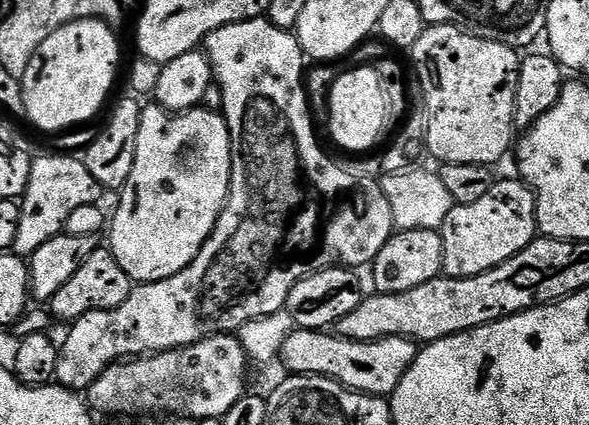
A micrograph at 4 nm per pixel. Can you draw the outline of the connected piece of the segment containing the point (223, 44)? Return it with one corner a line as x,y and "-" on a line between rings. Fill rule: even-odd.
264,16
245,20
237,24
229,24
225,28
217,28
208,36
205,43
207,59
211,61
211,73
214,85
219,86
219,94
223,97
221,113
227,121
229,136
231,137
231,187
225,208
213,228
213,232
207,237
207,242
201,248
201,252
185,267
177,276
169,276
165,280
156,282
138,283
129,292
129,300
125,304
117,304
117,308
89,312
81,316
76,322
70,323
67,339
59,346
57,356
57,372
55,382
66,390
86,392
97,376
105,372
115,362
122,362
136,356
148,354
160,354
166,350
176,350
189,344
197,344
197,340
205,340
214,334
235,334
249,320
257,320
257,316
273,316
273,312
284,309
289,300
289,292
301,280
305,280
310,274
321,272
324,264
338,264
344,268
370,267
374,262
377,252
385,248
392,234
396,233
395,221
393,220
393,208
389,208
389,200
385,200
385,192
378,181
371,178
358,178
347,170
342,170
325,151
319,147
319,138
315,135
315,126
311,123
311,110
307,107
307,94
303,91
303,62
305,55
303,45
299,43
298,37
290,30
277,28
270,18

